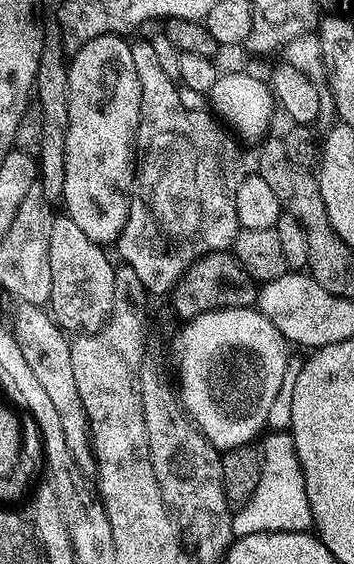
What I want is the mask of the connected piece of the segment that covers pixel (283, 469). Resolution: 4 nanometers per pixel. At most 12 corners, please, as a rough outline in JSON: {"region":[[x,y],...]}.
{"region":[[289,431],[261,441],[259,482],[235,538],[314,520]]}

